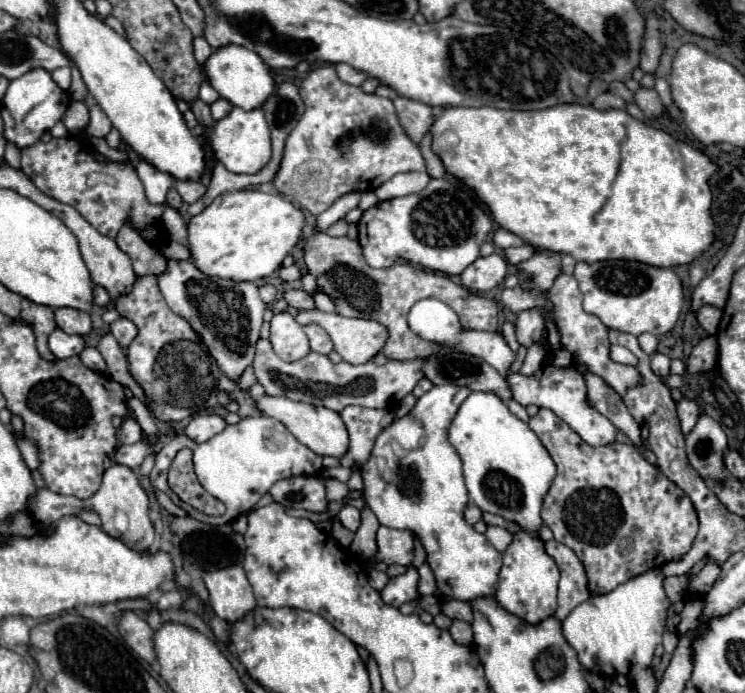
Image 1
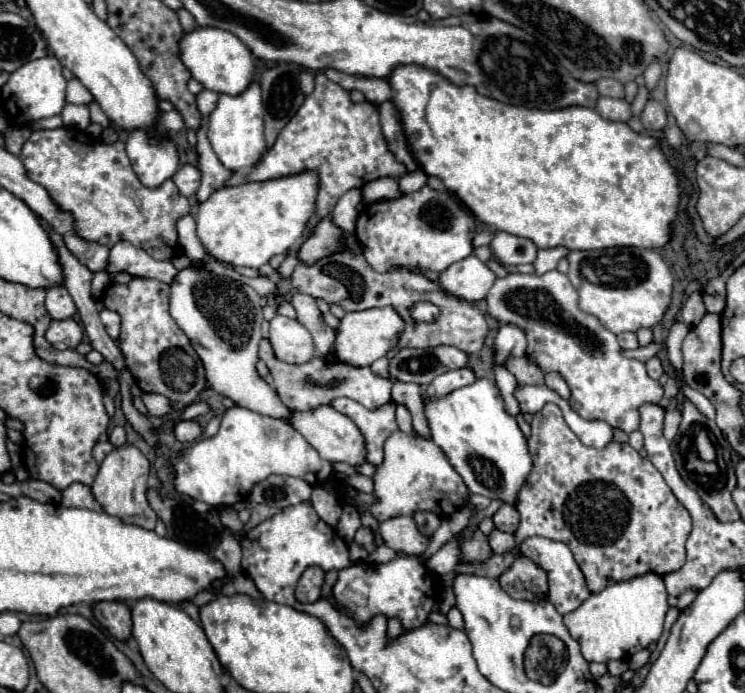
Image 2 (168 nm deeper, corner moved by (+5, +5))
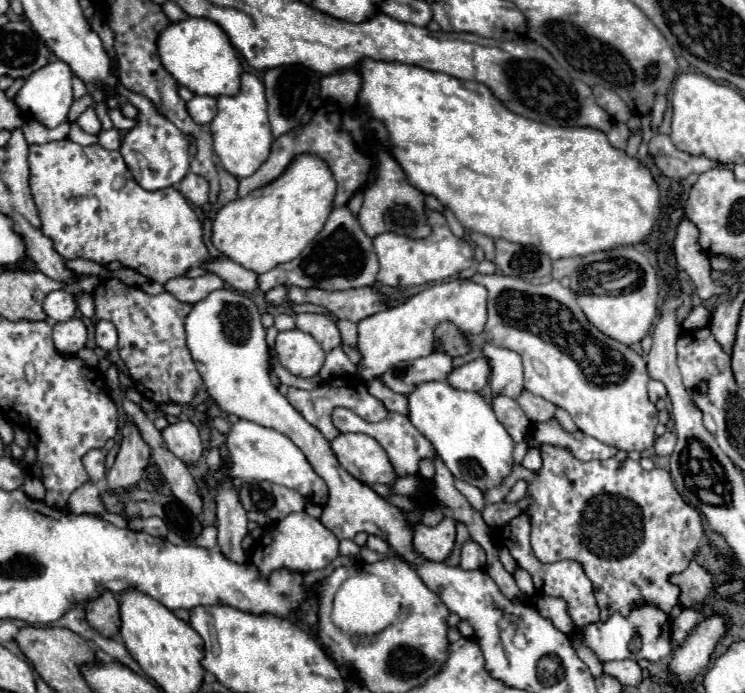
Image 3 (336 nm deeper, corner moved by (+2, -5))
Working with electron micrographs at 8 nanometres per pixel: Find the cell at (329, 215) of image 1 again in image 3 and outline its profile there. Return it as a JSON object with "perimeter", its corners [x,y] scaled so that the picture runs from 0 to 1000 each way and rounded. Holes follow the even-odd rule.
{"perimeter":[[[373,411],[373,414],[368,414],[368,417],[362,417],[362,420],[357,423],[357,434],[368,437],[368,440],[381,437],[384,431],[387,431],[387,414],[384,414],[384,411]]]}

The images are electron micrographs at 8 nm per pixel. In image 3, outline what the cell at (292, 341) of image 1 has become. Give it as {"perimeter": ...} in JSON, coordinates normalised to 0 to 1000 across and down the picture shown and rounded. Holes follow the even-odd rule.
{"perimeter":[[[389,475],[379,478],[370,486],[370,509],[373,521],[400,544],[421,544],[432,532],[438,509],[432,501],[419,489],[419,483],[403,478],[403,475]]]}

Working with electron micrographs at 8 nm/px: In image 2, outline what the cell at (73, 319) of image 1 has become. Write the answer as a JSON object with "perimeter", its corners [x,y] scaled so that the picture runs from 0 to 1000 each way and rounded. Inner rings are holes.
{"perimeter":[[[74,411],[71,417],[63,417],[60,443],[71,460],[93,460],[103,449],[103,443],[98,440],[98,431],[93,429],[85,411]]]}

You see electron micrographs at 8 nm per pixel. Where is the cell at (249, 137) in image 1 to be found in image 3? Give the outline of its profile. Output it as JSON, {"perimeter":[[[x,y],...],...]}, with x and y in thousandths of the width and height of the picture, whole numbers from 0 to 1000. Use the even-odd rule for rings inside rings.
{"perimeter":[[[325,108],[325,126],[317,140],[293,140],[293,166],[282,177],[282,192],[287,201],[287,221],[293,224],[295,238],[319,258],[341,253],[344,244],[360,229],[368,201],[360,183],[354,120],[344,108]]]}

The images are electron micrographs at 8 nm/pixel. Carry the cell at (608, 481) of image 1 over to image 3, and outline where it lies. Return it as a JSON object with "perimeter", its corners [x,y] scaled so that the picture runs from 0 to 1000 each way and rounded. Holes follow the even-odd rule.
{"perimeter":[[[728,642],[725,654],[728,674],[722,680],[711,680],[701,671],[693,674],[671,703],[650,711],[652,726],[674,723],[693,694],[706,694],[706,711],[714,726],[703,740],[711,746],[714,758],[711,778],[717,801],[728,812],[744,812],[754,807],[776,810],[795,838],[805,876],[805,893],[816,893],[816,887],[827,882],[843,887],[843,882],[856,870],[875,870],[899,885],[913,861],[913,850],[910,844],[899,841],[899,830],[915,827],[926,815],[937,786],[945,778],[945,760],[937,737],[918,726],[902,700],[899,683],[891,677],[864,680],[859,668],[848,662],[830,665],[821,659],[816,665],[779,665],[765,648],[749,642]]]}

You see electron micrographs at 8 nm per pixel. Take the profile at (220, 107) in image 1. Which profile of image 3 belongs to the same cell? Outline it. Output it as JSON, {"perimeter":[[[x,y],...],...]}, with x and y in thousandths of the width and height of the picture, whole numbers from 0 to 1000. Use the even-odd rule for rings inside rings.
{"perimeter":[[[260,137],[258,146],[252,146],[252,163],[266,180],[279,180],[290,166],[290,143]]]}

